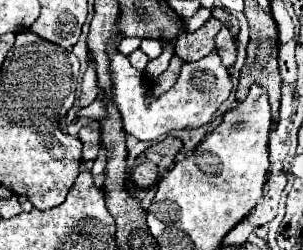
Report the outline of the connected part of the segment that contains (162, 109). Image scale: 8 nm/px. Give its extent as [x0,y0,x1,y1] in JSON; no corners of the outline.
[107,39,233,141]

